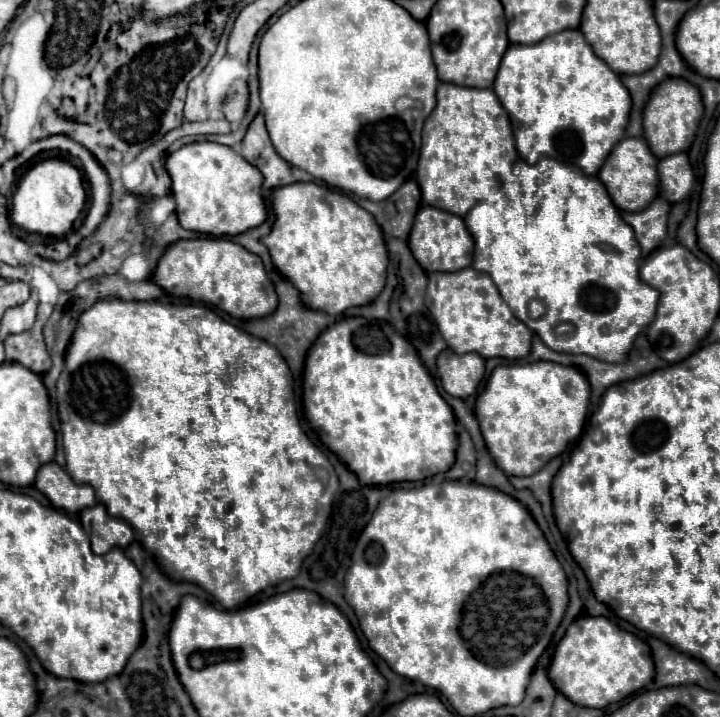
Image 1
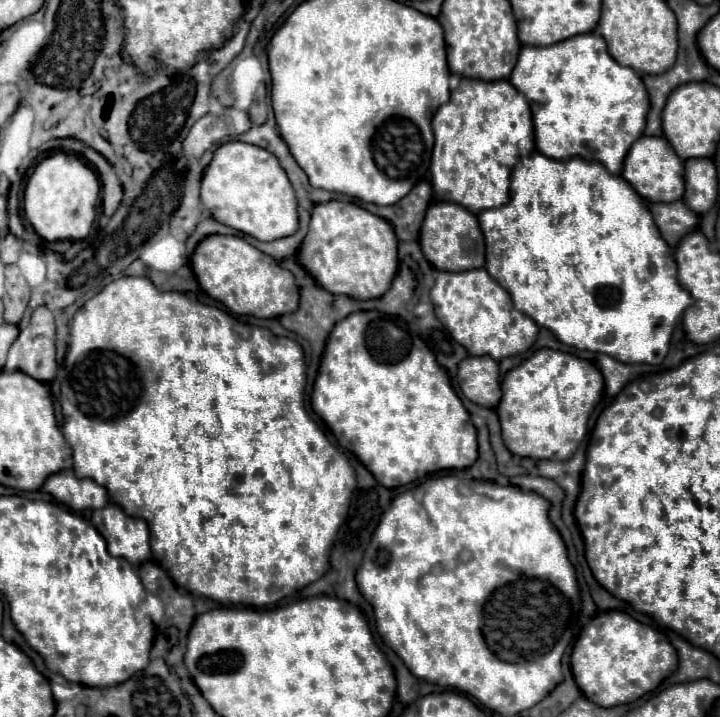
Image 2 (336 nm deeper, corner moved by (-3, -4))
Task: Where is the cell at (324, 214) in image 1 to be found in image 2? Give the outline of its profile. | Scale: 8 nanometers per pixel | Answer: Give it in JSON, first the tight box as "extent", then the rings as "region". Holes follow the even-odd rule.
{"extent":[299,200,397,300],"region":[[[331,200],[311,210],[309,232],[299,248],[299,262],[331,294],[345,294],[359,300],[383,296],[397,272],[397,236],[393,226],[365,208]]]}

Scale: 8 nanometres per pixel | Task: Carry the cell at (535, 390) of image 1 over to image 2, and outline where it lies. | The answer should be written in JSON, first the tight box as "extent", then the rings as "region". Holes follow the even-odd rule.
{"extent":[497,348,603,460],"region":[[[551,348],[533,352],[531,358],[509,370],[501,382],[503,398],[497,406],[503,442],[517,456],[535,460],[567,460],[587,434],[587,422],[603,394],[599,368],[573,354]]]}

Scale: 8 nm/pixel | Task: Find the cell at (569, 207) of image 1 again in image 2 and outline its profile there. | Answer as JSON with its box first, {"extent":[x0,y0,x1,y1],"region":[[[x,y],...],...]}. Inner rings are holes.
{"extent":[479,152,693,364],"region":[[[533,152],[513,168],[509,202],[483,210],[479,226],[487,246],[485,268],[511,294],[519,312],[551,330],[567,346],[603,352],[627,364],[663,362],[671,334],[693,300],[677,280],[673,252],[659,236],[647,202],[627,180],[611,176],[599,162],[583,158],[551,160]]]}

